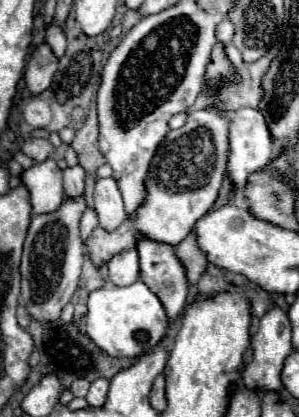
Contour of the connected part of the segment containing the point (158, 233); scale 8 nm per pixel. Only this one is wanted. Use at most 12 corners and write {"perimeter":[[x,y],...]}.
{"perimeter":[[188,113],[164,137],[134,221],[96,227],[98,267],[134,233],[178,245],[212,209],[226,171],[228,113]]}

